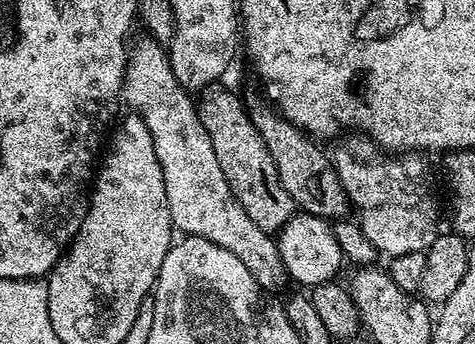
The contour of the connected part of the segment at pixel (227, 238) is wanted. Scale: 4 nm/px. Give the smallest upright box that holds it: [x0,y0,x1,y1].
[123,37,287,293]

